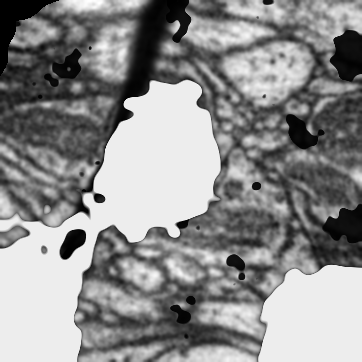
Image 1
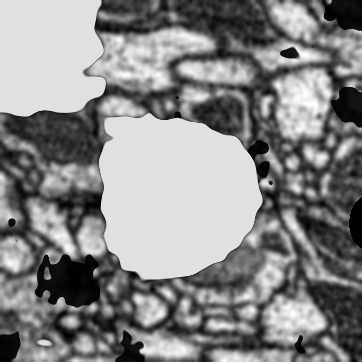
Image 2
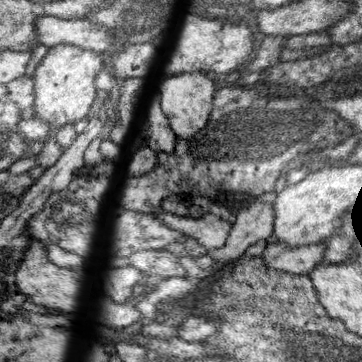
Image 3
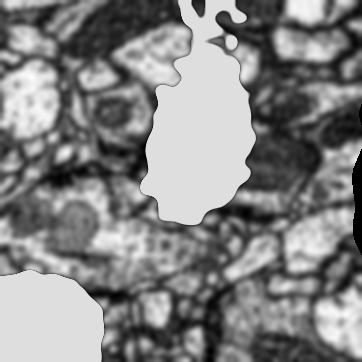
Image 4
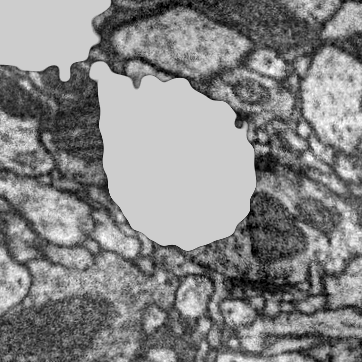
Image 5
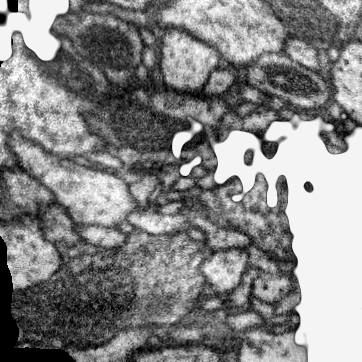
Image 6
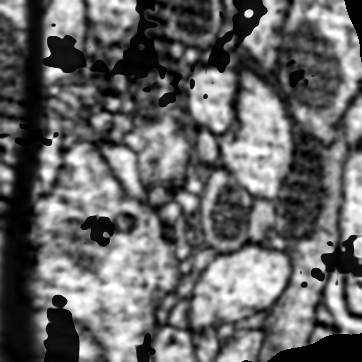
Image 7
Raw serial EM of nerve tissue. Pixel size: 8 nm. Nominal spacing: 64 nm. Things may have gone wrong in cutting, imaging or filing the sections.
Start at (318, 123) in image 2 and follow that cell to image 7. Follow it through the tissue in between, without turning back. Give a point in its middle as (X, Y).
(243, 283)

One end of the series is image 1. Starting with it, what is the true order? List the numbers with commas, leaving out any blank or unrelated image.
1, 2, 3, 4, 5, 6, 7

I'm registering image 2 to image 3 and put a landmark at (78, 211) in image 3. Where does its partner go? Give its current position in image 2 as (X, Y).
(268, 237)

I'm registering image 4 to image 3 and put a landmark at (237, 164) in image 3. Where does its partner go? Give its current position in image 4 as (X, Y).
(266, 189)

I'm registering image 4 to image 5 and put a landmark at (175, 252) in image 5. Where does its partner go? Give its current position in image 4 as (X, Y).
(176, 273)

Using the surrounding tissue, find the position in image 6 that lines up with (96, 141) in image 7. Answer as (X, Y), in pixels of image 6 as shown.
(207, 185)

